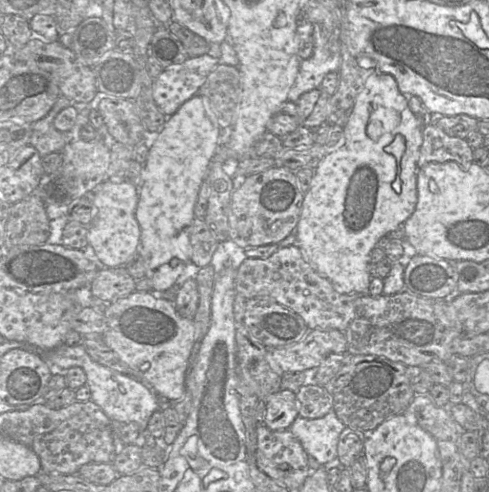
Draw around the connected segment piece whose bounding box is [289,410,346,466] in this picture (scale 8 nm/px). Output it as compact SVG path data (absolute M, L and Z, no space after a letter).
M331 410L318 419L297 416L289 430L301 443L308 456L323 466L338 459L339 436L345 427L334 410Z

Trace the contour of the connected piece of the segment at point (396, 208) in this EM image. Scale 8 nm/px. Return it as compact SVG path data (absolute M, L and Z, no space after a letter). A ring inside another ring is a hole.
M374 73L370 75L364 84L362 91L357 95L351 114L344 130L344 144L338 150L328 153L314 169L314 176L310 187L304 195L302 202L301 214L297 227L295 229L296 245L302 252L305 261L319 274L326 277L333 285L334 289L340 294L368 294L371 283L371 277L368 273L368 265L370 263L370 253L376 247L380 238L387 236L390 232L403 226L405 221L412 215L417 204L417 161L420 155L420 148L423 143L423 125L416 115L408 106L408 96L400 92L394 77L386 73ZM397 135L403 138L405 150L399 163L400 172L397 170L396 159L393 155L384 151L385 146L389 145ZM398 178L401 184L400 193L396 193L392 188L392 183Z

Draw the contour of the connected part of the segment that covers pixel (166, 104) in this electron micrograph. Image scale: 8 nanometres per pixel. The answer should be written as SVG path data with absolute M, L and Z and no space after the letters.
M204 54L164 68L153 83L153 98L159 110L167 117L173 115L184 102L198 94L218 64L219 58Z

